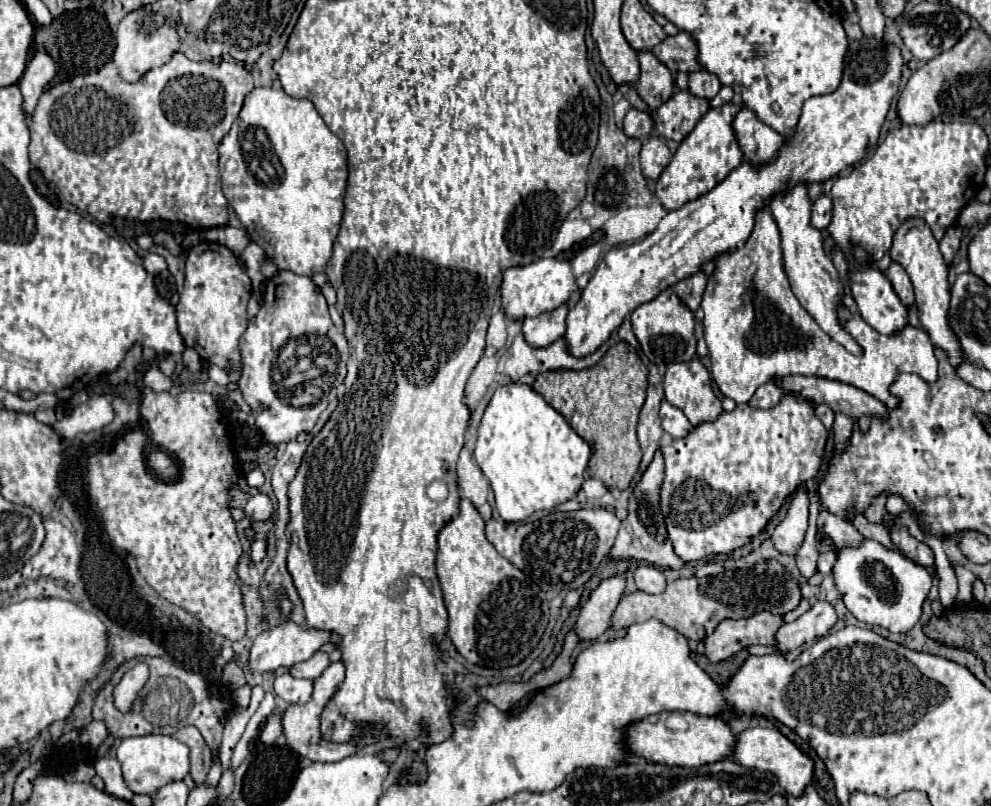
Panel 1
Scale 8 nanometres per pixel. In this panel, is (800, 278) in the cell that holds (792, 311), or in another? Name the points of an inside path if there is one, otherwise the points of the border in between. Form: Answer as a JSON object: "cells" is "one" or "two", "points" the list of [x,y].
{"cells":"two","points":[[779,228],[784,268],[793,293],[797,296],[799,303],[815,318],[821,329],[838,342]]}

